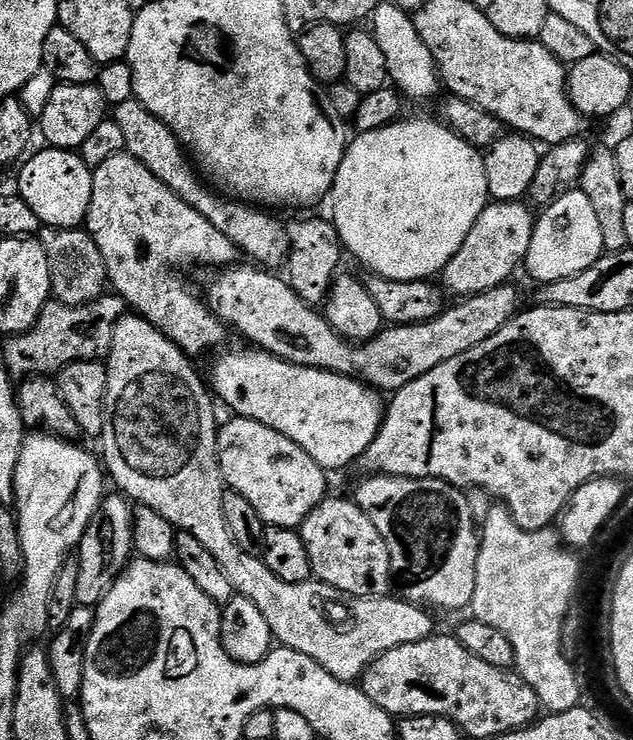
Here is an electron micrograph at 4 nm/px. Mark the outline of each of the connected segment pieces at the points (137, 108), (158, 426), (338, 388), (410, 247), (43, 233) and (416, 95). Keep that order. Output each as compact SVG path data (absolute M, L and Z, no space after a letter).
M133 98L115 105L114 118L118 126L122 126L122 134L126 134L128 155L142 161L163 184L170 186L170 190L174 190L188 204L194 205L207 220L214 222L214 226L221 228L241 253L249 252L253 261L269 270L279 269L279 264L281 267L287 261L288 230L285 221L275 220L272 217L275 215L263 207L245 204L235 198L225 198L211 187L204 188L205 181L186 155L183 143L153 112L146 110L144 104Z
M125 314L114 326L112 349L106 361L108 381L106 382L106 402L104 403L104 456L102 464L107 475L117 484L119 491L129 501L152 510L158 510L166 522L170 522L181 532L194 534L210 554L226 570L226 578L234 586L236 595L244 596L258 610L262 610L262 618L266 618L266 626L270 626L273 637L283 647L298 650L298 654L306 654L314 658L334 678L356 682L363 677L364 671L372 665L386 650L394 650L406 642L422 642L433 635L432 620L421 605L411 604L403 598L385 598L383 596L347 596L329 584L318 579L306 582L282 582L270 566L266 566L258 556L246 554L238 542L230 534L230 526L226 526L226 514L222 510L222 502L226 485L220 469L218 458L218 423L216 424L216 408L212 405L213 393L209 385L196 373L188 353L183 352L173 340L165 336L143 316Z
M248 350L252 352L228 352L212 368L210 388L217 397L224 399L228 408L233 408L235 415L240 418L257 420L274 430L278 434L286 434L290 442L302 446L318 466L325 470L332 468L348 468L355 465L361 456L374 442L380 433L384 421L386 400L377 389L367 385L362 380L350 376L343 376L337 372L327 372L321 368L307 368L297 364L287 364L277 356L268 352Z
M401 118L395 124L388 124L385 128L361 132L349 143L344 151L342 166L338 166L338 174L334 178L334 186L330 193L332 213L330 219L336 225L340 235L340 243L356 260L373 276L390 278L391 280L426 280L443 273L444 267L458 254L462 242L466 242L466 234L474 230L474 222L478 222L478 214L482 214L486 203L486 189L484 187L484 158L481 149L476 148L470 141L464 140L447 124L436 120L407 120Z
M83 227L45 228L38 233L40 245L46 250L50 262L52 295L64 304L89 304L105 295L109 287L106 262L94 242L94 238Z
M382 2L372 11L370 31L376 37L378 46L382 46L382 54L386 54L391 83L407 99L409 96L412 100L428 100L442 92L440 74L436 71L436 59L430 54L426 42L422 42L416 29L416 21L409 13L398 10L398 6Z

